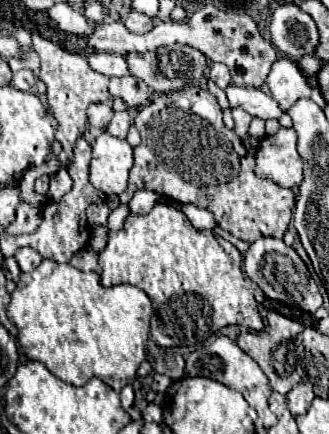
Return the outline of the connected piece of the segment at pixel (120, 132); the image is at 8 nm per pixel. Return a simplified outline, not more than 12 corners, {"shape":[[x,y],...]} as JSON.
{"shape":[[127,111],[115,113],[107,125],[113,137],[123,139],[131,117]]}

